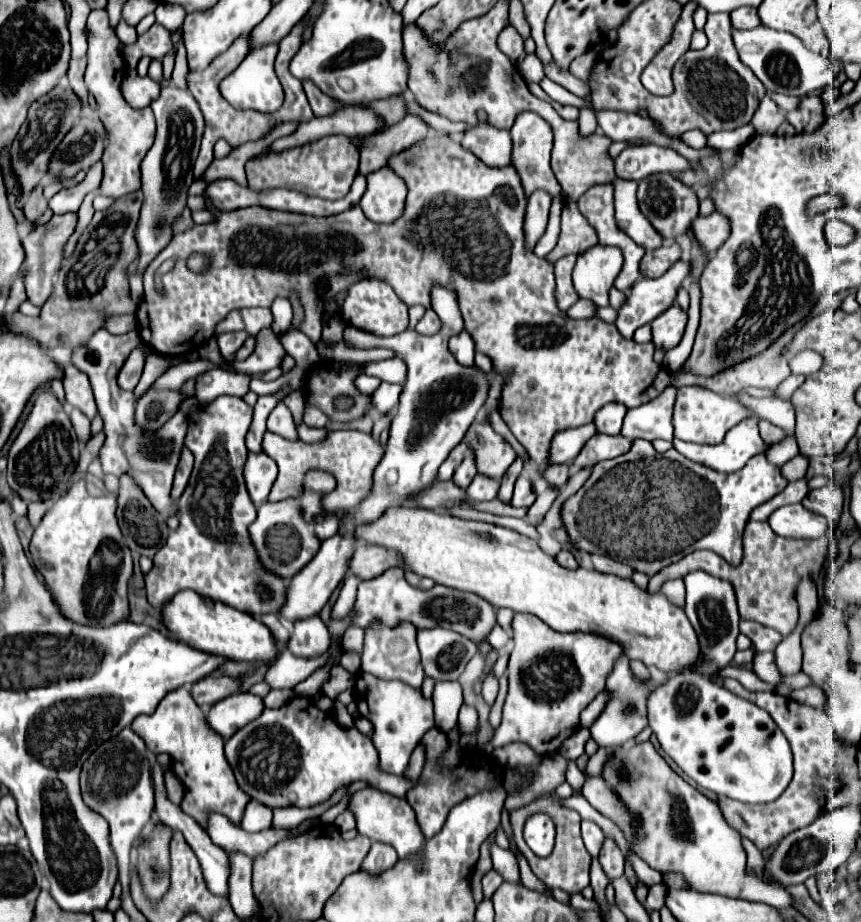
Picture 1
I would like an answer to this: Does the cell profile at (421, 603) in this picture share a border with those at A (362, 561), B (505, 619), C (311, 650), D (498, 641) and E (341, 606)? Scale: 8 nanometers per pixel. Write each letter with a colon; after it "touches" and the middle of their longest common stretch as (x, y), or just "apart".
A: touches (381, 573)
B: touches (496, 615)
C: touches (328, 630)
D: touches (489, 635)
E: touches (352, 606)

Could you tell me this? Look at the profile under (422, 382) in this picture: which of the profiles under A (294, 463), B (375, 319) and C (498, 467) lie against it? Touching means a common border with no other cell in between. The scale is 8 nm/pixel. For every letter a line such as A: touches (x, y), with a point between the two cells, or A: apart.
A: touches (372, 478)
B: touches (373, 333)
C: touches (469, 427)

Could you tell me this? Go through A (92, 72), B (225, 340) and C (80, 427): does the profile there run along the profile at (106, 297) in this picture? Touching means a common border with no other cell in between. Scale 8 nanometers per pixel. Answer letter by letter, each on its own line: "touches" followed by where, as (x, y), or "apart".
A: touches (127, 194)
B: apart
C: apart

